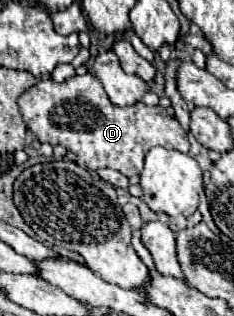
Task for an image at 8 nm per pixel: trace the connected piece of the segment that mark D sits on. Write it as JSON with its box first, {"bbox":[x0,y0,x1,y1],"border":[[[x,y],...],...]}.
{"bbox":[19,73,189,177],"border":[[[85,73],[83,77],[75,75],[63,83],[55,83],[51,79],[35,83],[19,95],[19,111],[25,125],[41,143],[47,141],[53,147],[63,145],[67,151],[75,153],[89,171],[109,167],[121,171],[125,177],[139,175],[145,153],[155,145],[189,153],[187,133],[161,105],[147,107],[139,101],[121,109],[107,99],[103,85],[91,73]]]}

